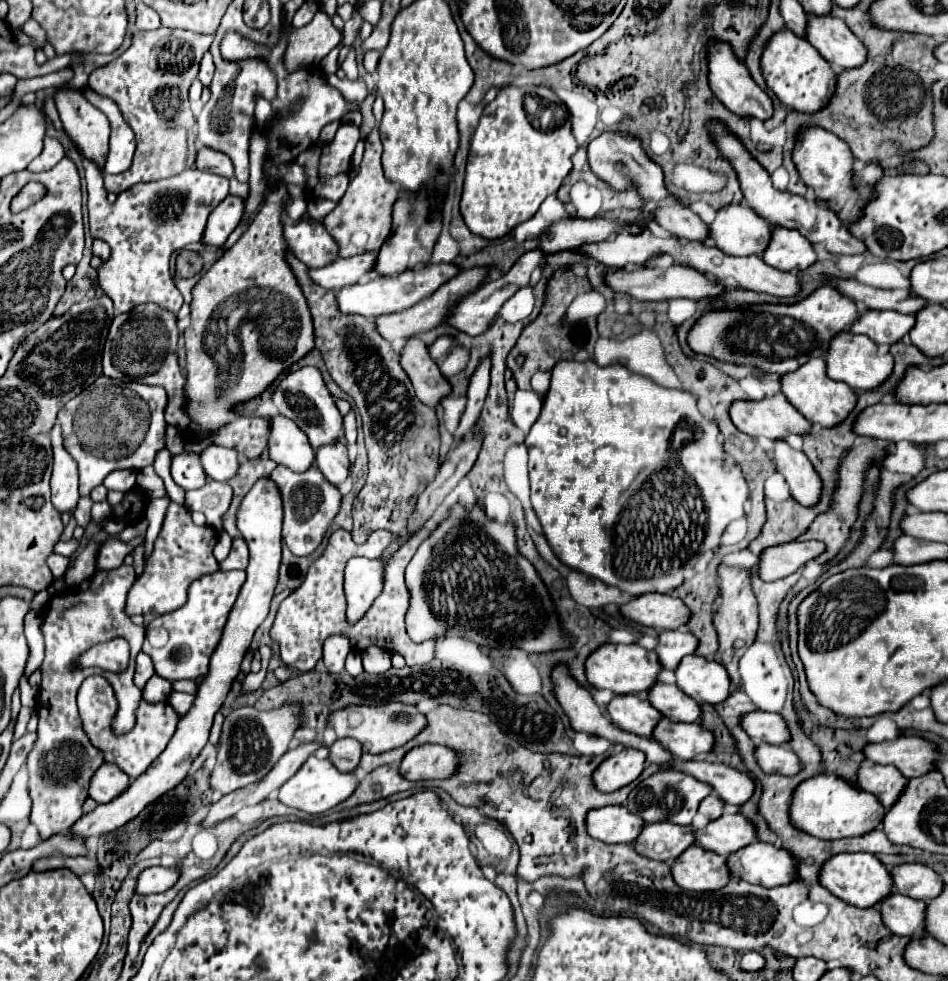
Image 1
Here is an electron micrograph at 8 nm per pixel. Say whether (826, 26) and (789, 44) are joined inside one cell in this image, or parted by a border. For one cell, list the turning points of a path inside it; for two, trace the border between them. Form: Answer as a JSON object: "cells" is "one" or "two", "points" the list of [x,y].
{"cells":"two","points":[[805,37],[810,42],[810,45],[828,61],[831,68],[838,73]]}

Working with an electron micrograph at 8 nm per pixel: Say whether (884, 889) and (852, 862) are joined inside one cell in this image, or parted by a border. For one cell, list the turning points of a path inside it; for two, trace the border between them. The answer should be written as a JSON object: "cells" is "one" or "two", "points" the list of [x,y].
{"cells":"one","points":[[862,880]]}

